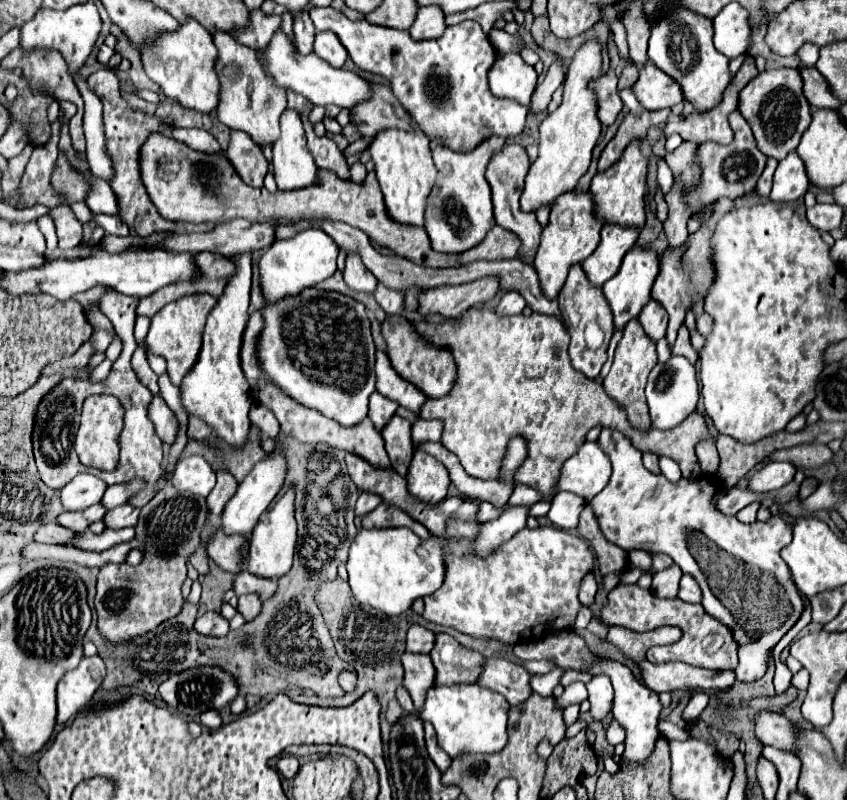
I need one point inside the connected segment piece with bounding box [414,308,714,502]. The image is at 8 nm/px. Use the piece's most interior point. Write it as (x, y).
(514, 376)

